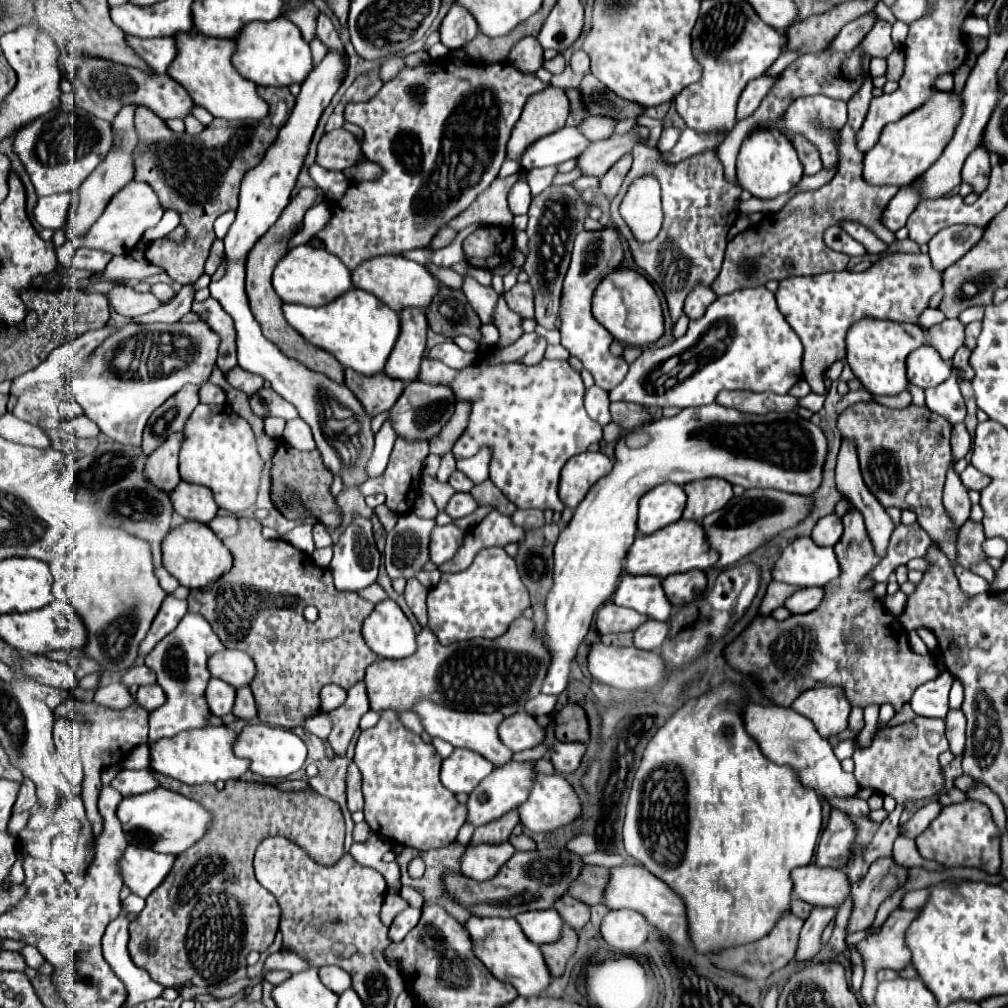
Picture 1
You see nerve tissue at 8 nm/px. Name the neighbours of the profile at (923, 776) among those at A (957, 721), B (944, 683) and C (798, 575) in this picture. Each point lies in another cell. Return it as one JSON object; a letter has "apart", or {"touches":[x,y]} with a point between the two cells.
{"A":{"touches":[945,733]},"B":{"touches":[930,717]},"C":"apart"}

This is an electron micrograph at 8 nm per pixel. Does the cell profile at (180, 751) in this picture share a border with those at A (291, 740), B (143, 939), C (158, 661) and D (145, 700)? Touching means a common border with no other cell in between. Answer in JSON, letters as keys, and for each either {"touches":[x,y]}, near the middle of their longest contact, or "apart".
{"A":{"touches":[239,756]},"B":{"touches":[184,782]},"C":{"touches":[177,733]},"D":"apart"}

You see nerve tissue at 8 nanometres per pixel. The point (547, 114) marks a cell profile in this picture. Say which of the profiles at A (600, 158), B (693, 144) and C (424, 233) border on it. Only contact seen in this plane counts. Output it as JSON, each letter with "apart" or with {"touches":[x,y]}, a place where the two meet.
{"A":"apart","B":"apart","C":{"touches":[519,117]}}

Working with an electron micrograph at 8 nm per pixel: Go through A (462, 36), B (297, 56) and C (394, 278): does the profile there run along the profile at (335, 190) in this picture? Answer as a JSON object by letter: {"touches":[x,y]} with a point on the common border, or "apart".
{"A":"apart","B":"apart","C":"apart"}

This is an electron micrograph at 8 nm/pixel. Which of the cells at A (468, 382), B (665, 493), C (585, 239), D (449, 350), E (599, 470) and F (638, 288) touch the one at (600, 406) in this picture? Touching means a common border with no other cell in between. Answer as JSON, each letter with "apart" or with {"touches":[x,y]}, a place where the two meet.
{"A":{"touches":[587,411]},"B":"apart","C":{"touches":[601,387]},"D":"apart","E":"apart","F":"apart"}

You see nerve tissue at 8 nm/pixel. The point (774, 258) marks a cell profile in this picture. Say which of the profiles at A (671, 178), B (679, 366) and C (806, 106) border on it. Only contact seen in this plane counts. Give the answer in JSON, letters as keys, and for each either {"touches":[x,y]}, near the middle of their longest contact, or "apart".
{"A":{"touches":[721,263]},"B":{"touches":[741,288]},"C":{"touches":[847,117]}}

